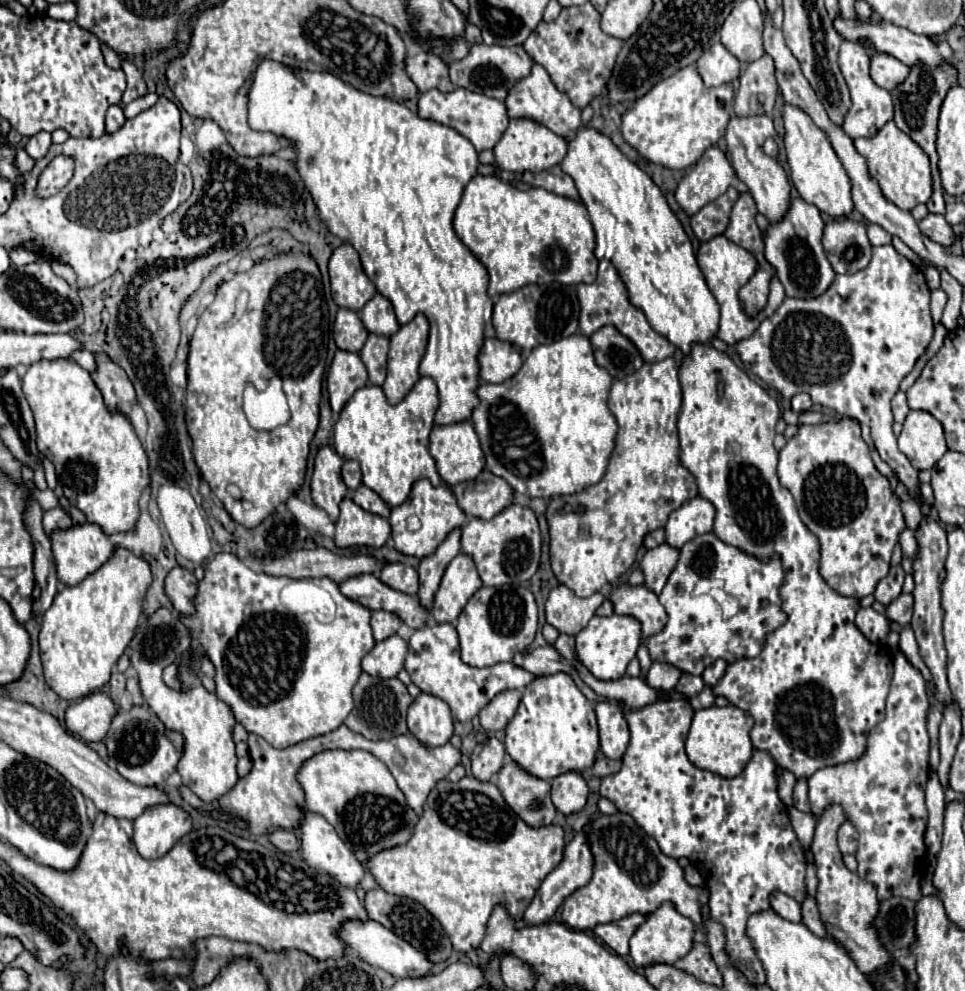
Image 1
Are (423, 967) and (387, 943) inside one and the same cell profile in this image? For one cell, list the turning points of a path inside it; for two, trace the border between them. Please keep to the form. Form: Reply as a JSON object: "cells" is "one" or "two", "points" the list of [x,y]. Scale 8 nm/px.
{"cells":"one","points":[[405,959]]}

